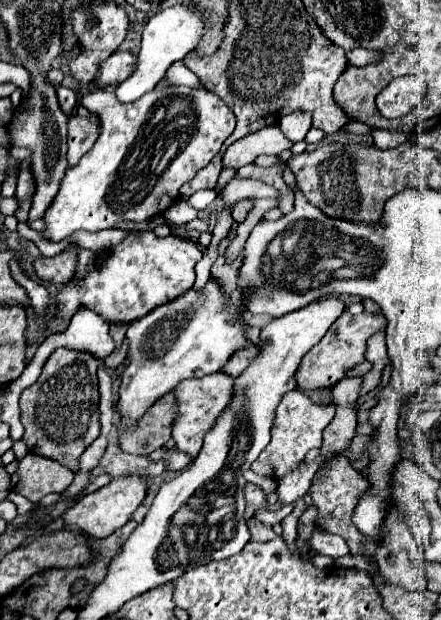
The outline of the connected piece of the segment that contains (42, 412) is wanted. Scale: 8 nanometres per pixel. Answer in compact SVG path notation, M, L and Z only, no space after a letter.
M69 348L55 350L43 366L39 380L25 388L19 400L21 424L25 426L23 442L33 454L51 458L71 472L79 472L79 458L99 436L99 384L97 368L101 360L91 354Z

